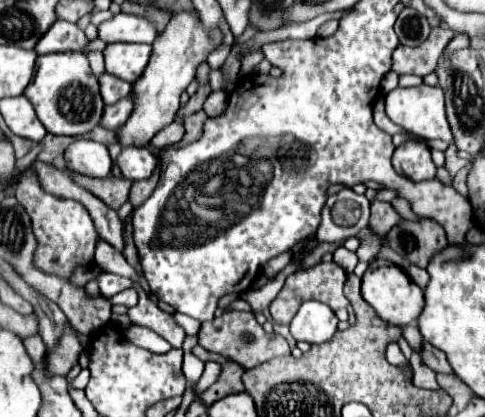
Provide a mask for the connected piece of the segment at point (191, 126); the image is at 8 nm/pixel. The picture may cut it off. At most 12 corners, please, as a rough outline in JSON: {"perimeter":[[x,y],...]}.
{"perimeter":[[203,110],[185,118],[183,146],[201,136],[207,114]]}

